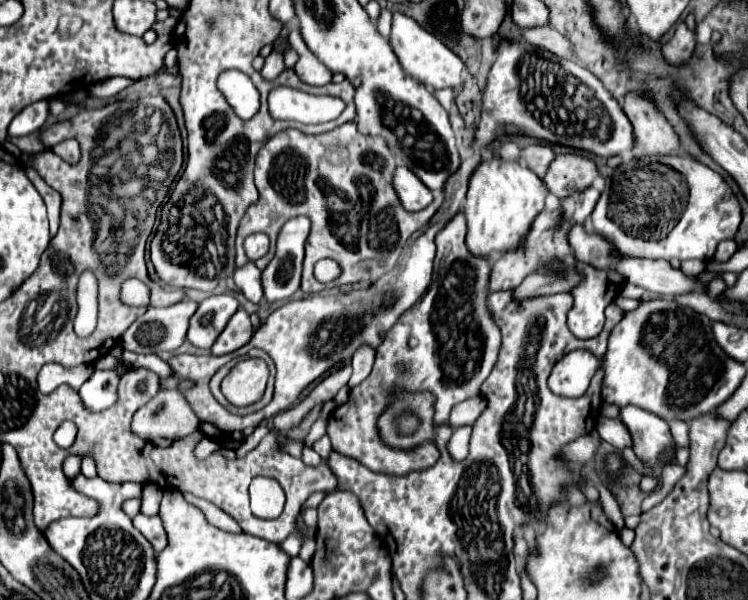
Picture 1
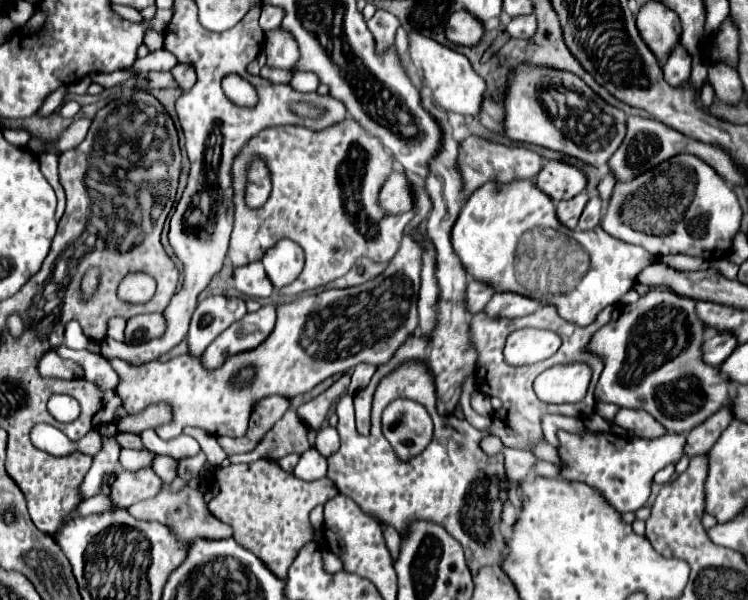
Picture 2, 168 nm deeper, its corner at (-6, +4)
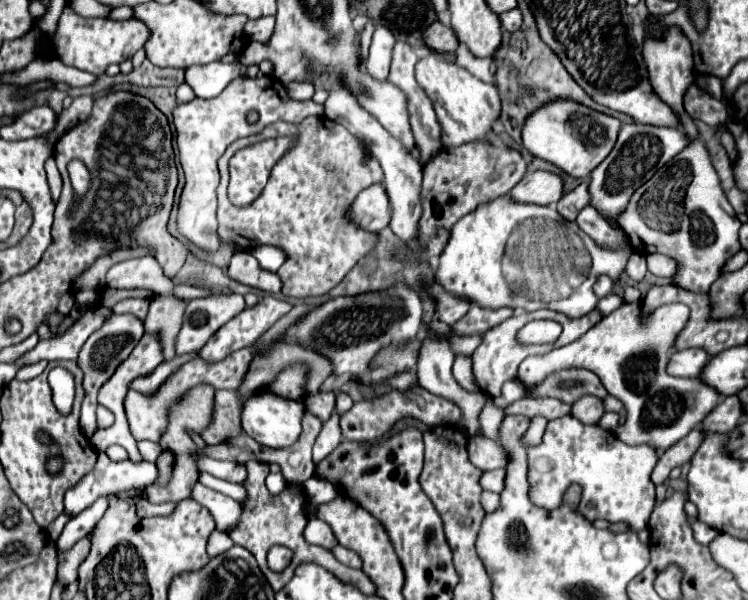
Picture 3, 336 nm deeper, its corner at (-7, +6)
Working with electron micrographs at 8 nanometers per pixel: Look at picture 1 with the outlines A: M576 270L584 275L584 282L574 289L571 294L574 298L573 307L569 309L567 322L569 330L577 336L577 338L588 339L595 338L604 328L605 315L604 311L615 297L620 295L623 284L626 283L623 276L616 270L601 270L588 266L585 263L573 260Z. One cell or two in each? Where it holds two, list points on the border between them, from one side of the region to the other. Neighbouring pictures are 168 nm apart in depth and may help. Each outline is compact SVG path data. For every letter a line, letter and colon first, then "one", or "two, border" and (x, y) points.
A: one

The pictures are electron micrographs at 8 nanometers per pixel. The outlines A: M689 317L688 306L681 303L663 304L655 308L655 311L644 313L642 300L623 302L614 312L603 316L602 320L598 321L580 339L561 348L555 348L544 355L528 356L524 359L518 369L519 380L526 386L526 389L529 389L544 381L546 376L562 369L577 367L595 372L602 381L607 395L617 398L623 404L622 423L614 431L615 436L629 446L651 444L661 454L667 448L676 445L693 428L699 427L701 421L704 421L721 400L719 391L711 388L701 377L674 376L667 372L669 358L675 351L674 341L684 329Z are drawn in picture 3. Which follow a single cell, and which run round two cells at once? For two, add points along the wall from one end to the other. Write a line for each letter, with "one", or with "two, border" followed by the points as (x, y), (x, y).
A: one

